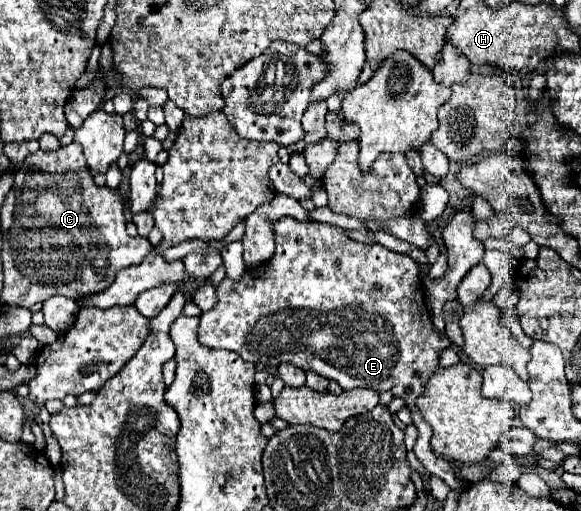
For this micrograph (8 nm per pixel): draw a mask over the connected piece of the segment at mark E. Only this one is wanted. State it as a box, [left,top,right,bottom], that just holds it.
[199,217,459,489]

